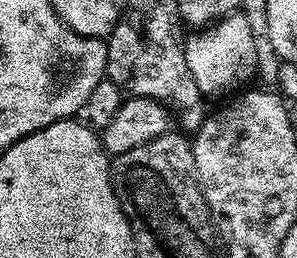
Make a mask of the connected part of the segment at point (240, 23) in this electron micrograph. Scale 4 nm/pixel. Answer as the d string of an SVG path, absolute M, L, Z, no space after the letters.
M243 17L222 18L202 33L193 33L190 39L184 40L184 45L187 69L199 93L206 100L224 100L232 96L238 89L244 88L248 84L245 82L251 77L253 79L257 71L255 41L250 26Z

